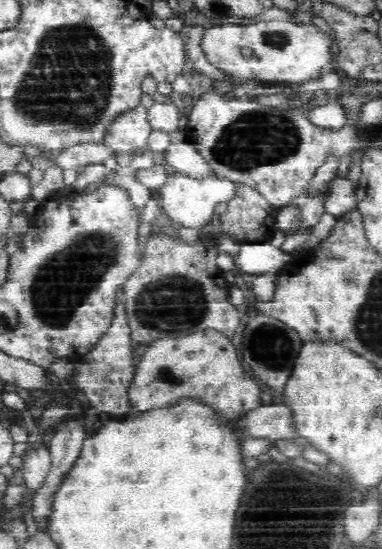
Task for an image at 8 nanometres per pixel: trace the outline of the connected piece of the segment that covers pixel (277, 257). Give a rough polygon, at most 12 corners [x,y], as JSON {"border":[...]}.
{"border":[[270,242],[243,243],[233,270],[259,276],[279,270],[289,253]]}

